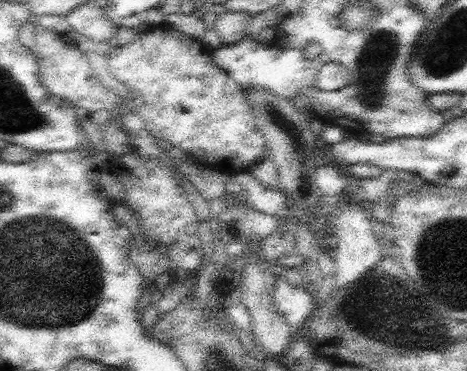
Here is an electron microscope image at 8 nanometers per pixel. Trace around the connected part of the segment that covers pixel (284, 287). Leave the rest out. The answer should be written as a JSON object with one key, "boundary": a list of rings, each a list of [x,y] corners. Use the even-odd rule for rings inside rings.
{"boundary":[[[278,278],[273,290],[273,301],[277,311],[281,312],[287,320],[287,324],[296,334],[317,304],[315,290],[301,286],[291,287],[287,278]]]}

